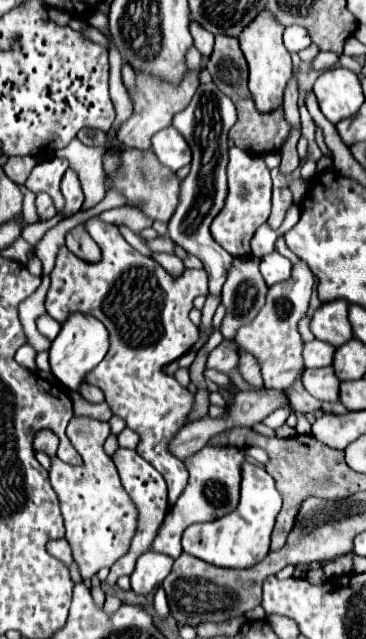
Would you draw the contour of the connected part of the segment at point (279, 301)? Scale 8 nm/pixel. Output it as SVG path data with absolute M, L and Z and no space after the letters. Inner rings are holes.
M299 259L299 263L293 265L293 273L287 281L269 287L267 301L265 301L263 309L259 311L259 315L255 317L255 321L251 321L247 327L241 327L235 335L235 341L243 349L257 355L257 359L261 363L265 387L285 391L295 381L297 373L303 369L303 357L301 357L303 341L297 331L297 323L307 313L313 283L315 281L313 281L313 273L311 273L309 265L303 259Z

